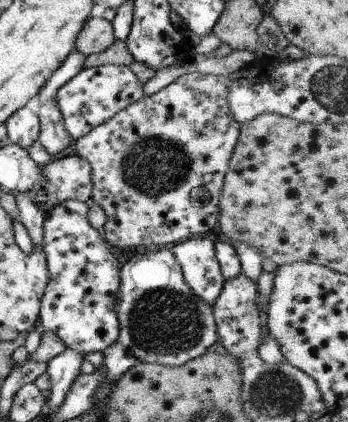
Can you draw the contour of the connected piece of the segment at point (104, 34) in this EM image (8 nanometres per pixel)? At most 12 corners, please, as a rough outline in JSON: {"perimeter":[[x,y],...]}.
{"perimeter":[[90,16],[76,37],[84,57],[100,53],[115,40],[111,23]]}

